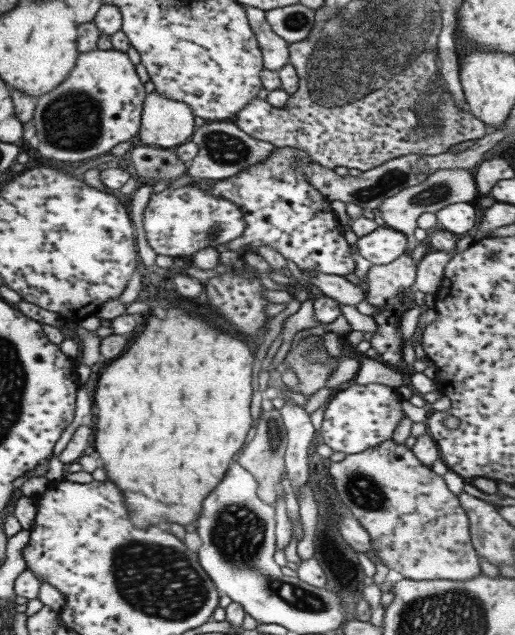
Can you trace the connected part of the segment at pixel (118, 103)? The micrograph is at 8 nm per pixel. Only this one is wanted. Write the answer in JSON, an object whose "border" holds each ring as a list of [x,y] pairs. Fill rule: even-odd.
{"border":[[[96,48],[79,53],[75,68],[68,74],[62,84],[38,98],[33,118],[38,141],[37,150],[41,156],[78,162],[92,156],[100,156],[119,142],[128,142],[136,136],[143,98],[143,84],[140,83],[134,64],[125,52],[119,50]]]}

